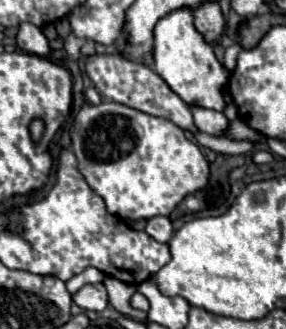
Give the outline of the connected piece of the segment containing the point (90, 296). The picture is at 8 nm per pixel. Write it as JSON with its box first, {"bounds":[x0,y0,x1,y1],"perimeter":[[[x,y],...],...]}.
{"bounds":[74,283,108,311],"perimeter":[[[104,283],[84,285],[74,297],[74,303],[86,311],[104,311],[108,305],[108,293]]]}

